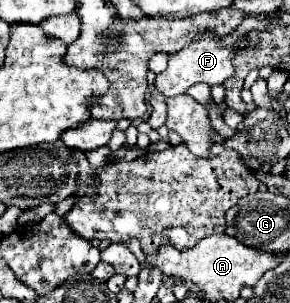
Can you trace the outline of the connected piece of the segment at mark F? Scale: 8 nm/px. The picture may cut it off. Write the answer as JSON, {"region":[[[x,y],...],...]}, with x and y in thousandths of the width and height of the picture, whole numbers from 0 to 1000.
{"region":[[[703,106],[662,145],[648,145],[634,165],[583,185],[572,231],[538,251],[538,290],[566,317],[614,317],[614,310],[634,310],[634,297],[676,271],[710,271],[724,284],[766,277],[779,257],[793,257],[807,244],[807,211],[800,211],[807,172],[841,165],[855,152],[855,139],[862,139],[855,119],[828,119],[807,145],[772,145],[766,125],[738,119],[731,106]]]}

